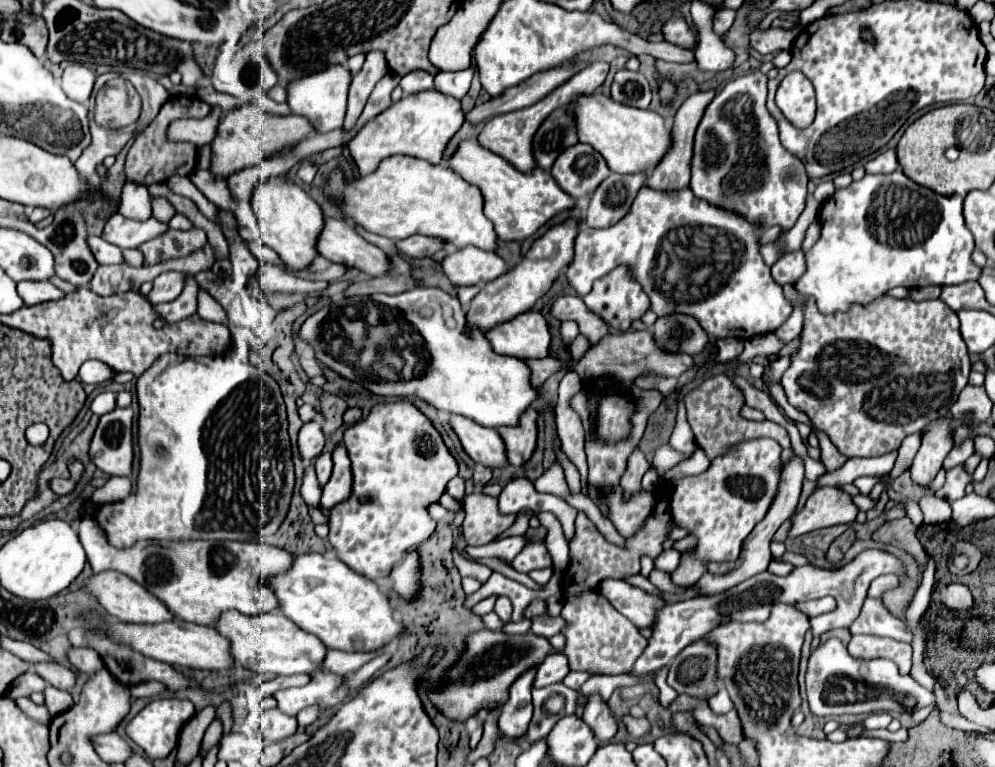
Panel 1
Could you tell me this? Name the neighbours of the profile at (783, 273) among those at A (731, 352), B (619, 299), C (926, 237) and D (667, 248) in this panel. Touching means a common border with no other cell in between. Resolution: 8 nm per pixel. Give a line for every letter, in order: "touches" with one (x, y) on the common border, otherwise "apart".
A: apart
B: apart
C: touches (804, 269)
D: touches (773, 278)

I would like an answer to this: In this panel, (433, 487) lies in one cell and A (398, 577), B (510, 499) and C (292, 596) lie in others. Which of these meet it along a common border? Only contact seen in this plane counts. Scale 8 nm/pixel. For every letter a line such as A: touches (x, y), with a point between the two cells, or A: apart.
A: touches (399, 562)
B: apart
C: touches (354, 570)

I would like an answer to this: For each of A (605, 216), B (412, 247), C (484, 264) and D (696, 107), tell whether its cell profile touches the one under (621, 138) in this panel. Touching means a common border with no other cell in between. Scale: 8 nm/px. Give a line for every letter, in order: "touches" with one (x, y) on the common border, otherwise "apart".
A: touches (628, 173)
B: apart
C: apart
D: touches (665, 152)

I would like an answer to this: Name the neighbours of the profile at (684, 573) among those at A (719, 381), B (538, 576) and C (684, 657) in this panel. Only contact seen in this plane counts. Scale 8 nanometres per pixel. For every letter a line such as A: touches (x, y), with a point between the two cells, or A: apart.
A: touches (746, 441)
B: apart
C: apart

